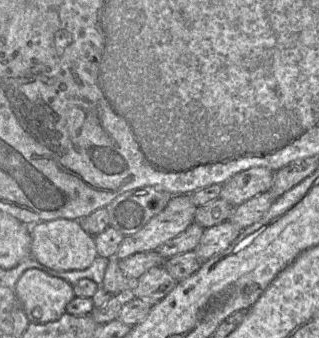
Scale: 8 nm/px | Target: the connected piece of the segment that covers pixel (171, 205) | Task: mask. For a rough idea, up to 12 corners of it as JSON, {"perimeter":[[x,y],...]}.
{"perimeter":[[190,195],[124,237],[115,258],[155,251],[195,223]]}

